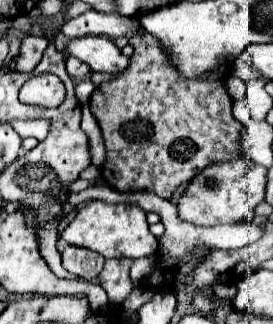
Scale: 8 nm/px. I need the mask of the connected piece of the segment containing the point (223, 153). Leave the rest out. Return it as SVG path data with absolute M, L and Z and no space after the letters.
M134 33L128 43L134 47L130 69L118 75L114 81L100 85L92 99L90 109L102 129L106 143L106 163L102 165L104 181L120 191L142 191L152 189L158 197L170 199L172 193L182 185L192 181L198 171L206 169L210 163L236 161L242 157L244 143L244 125L232 113L232 99L224 89L224 73L212 73L204 79L184 79L166 59L158 39L150 33Z

